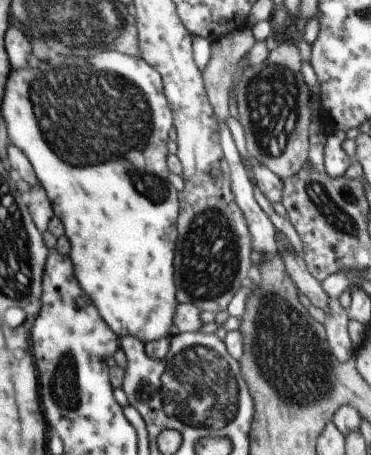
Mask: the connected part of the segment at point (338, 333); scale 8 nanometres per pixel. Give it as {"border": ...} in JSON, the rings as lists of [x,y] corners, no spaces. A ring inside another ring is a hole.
{"border":[[[329,298],[328,313],[322,323],[324,324],[331,353],[341,362],[353,358],[355,353],[347,329],[349,320],[347,309],[340,303],[340,300]]]}

